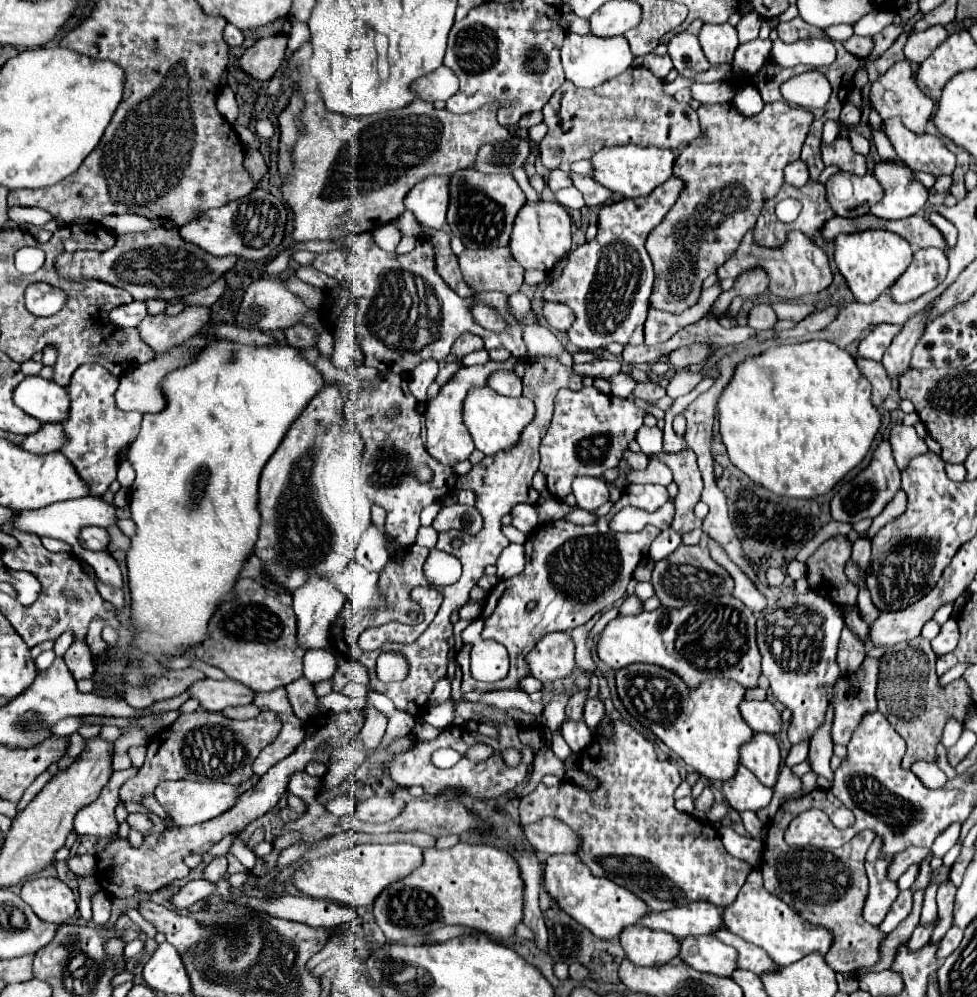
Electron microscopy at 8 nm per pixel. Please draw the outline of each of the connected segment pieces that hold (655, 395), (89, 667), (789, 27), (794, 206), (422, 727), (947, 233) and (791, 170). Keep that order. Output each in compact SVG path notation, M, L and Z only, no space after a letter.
M639 381L633 389L633 395L643 401L657 401L665 395L665 387L661 387L655 381Z
M73 641L73 645L65 653L65 663L75 679L91 679L95 681L97 671L93 665L93 655L85 641Z
M797 15L789 23L779 23L777 25L777 35L785 43L795 43L799 39L805 39L805 21L801 21L801 17Z
M783 199L781 203L777 203L775 213L781 221L795 221L797 215L801 213L801 203L795 199Z
M419 721L413 729L411 729L413 737L415 737L415 743L423 743L423 741L429 741L429 739L435 739L439 735L439 729L431 727L429 723L425 721Z
M937 213L931 215L931 223L941 231L941 235L943 235L943 239L945 239L947 247L953 249L953 245L955 245L955 241L957 241L957 229L955 229L945 217L941 217L941 215L937 215Z
M801 159L793 161L789 167L785 167L785 181L787 181L789 185L793 185L793 187L801 187L801 185L805 185L805 183L809 181L807 165L805 165Z

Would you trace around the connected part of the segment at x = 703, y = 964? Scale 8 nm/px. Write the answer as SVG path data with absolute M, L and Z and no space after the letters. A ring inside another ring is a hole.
M715 935L685 937L681 941L681 955L689 967L717 977L731 977L737 969L737 951L723 945Z

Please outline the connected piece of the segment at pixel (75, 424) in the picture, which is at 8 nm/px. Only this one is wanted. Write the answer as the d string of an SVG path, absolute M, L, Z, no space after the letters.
M97 363L81 365L67 387L71 397L71 417L63 423L67 443L61 449L63 455L73 463L81 479L89 485L91 496L102 496L117 477L119 453L137 439L141 429L141 413L125 413L115 405L115 389L119 379L113 377L105 367Z

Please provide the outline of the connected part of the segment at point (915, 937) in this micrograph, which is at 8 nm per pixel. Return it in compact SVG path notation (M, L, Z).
M937 921L933 925L929 925L929 927L917 925L917 929L913 931L913 935L911 935L909 943L907 943L907 949L909 951L919 951L923 945L927 945L929 943L929 937L931 937L931 931L933 931L935 925L937 925Z

